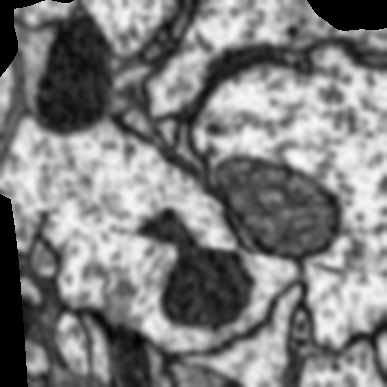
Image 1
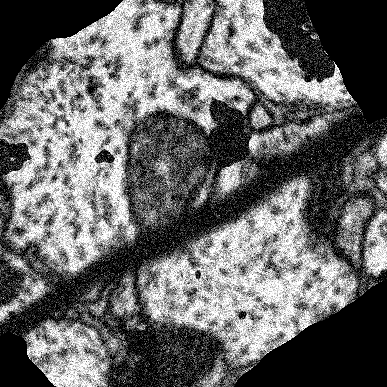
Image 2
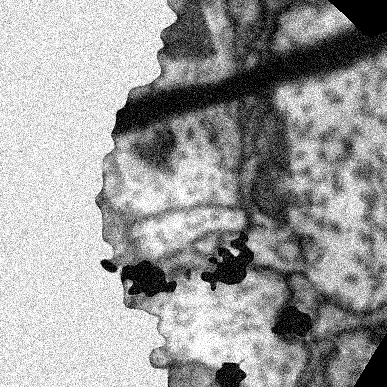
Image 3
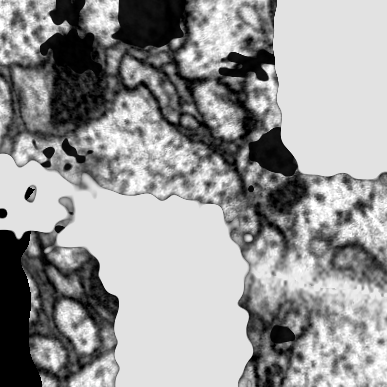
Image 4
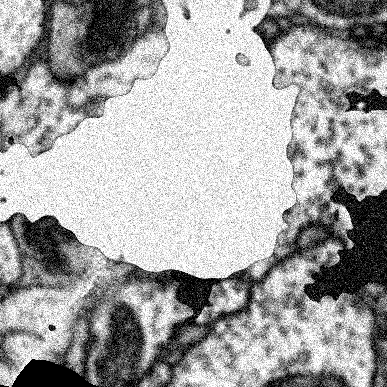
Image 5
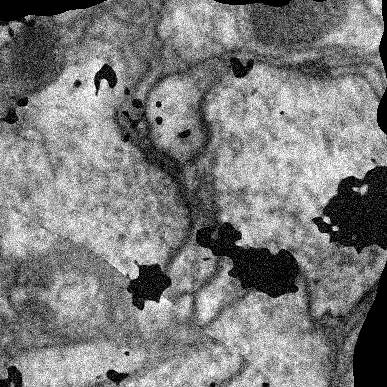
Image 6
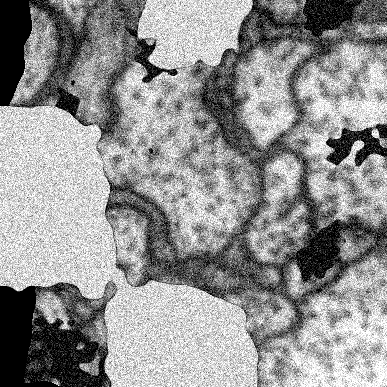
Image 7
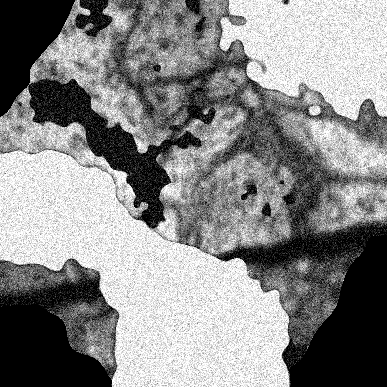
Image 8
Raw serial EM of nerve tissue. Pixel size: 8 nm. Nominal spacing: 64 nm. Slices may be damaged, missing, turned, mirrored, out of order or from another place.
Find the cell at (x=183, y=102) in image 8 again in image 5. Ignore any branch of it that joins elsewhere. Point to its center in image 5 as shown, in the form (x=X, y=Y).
(x=310, y=236)

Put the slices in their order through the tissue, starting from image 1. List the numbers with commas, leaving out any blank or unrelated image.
1, 2, 3, 4, 5, 6, 7, 8

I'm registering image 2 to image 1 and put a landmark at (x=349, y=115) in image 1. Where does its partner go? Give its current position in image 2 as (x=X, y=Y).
(x=59, y=185)

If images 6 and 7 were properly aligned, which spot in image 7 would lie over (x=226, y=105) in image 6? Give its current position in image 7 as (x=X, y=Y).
(x=315, y=83)

